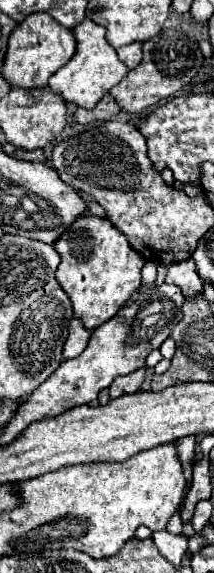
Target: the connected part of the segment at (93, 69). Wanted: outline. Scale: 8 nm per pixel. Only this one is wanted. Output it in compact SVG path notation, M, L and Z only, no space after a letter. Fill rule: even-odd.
M85 19L73 29L73 33L77 39L77 51L65 67L61 67L59 71L51 75L49 87L57 95L61 95L65 101L75 103L77 107L83 107L83 109L93 109L103 99L103 95L107 95L109 89L115 87L129 73L129 69L125 63L117 59L117 53L107 43L105 29L101 25L95 25L89 19Z

